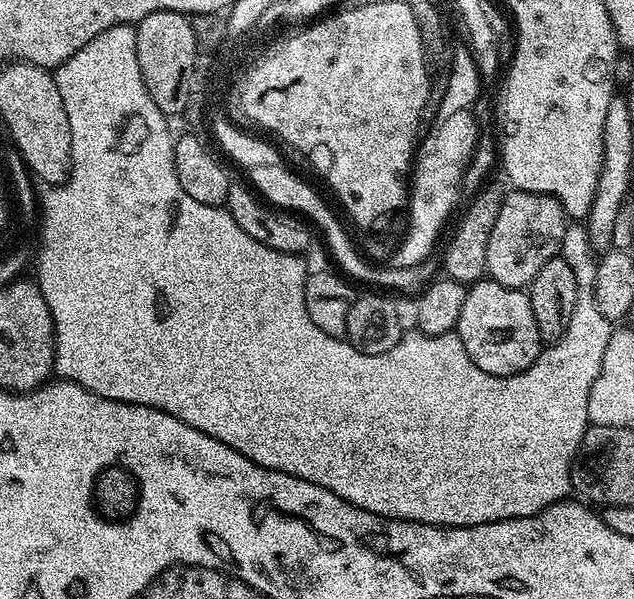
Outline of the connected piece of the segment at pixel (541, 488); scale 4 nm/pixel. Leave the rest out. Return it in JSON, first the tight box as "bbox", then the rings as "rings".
{"bbox":[36,23,610,527],"rings":[[[117,23],[112,29],[104,29],[104,33],[92,37],[92,41],[88,41],[88,45],[84,45],[84,49],[80,49],[75,55],[68,57],[66,63],[60,64],[53,72],[53,77],[60,89],[60,97],[64,97],[64,113],[68,113],[68,129],[72,137],[72,153],[70,154],[70,174],[67,175],[66,181],[51,186],[47,190],[50,192],[43,199],[41,196],[40,199],[42,248],[38,251],[36,282],[44,293],[44,301],[48,301],[48,309],[52,313],[52,321],[54,322],[54,371],[61,378],[68,379],[71,383],[80,385],[100,397],[108,397],[112,401],[135,403],[152,409],[160,409],[164,413],[168,413],[172,417],[192,425],[192,429],[200,429],[200,433],[208,433],[208,437],[216,437],[216,441],[224,441],[224,445],[236,449],[241,455],[248,457],[248,461],[252,461],[256,465],[264,465],[264,469],[276,469],[280,473],[288,473],[292,477],[300,477],[304,481],[312,481],[316,485],[336,493],[336,497],[344,497],[344,501],[348,501],[368,513],[376,513],[389,519],[407,519],[413,523],[431,523],[437,527],[471,527],[472,525],[484,525],[485,523],[495,523],[505,519],[519,519],[520,517],[535,515],[544,510],[544,508],[550,507],[553,503],[563,502],[569,496],[566,494],[571,494],[570,466],[574,464],[574,458],[580,449],[580,441],[584,437],[586,428],[591,426],[591,421],[588,417],[588,393],[592,393],[592,381],[596,381],[596,377],[600,374],[600,361],[604,361],[604,352],[610,336],[610,320],[600,313],[593,295],[593,282],[596,281],[599,260],[596,258],[594,247],[589,243],[585,226],[581,222],[574,221],[567,226],[560,252],[560,258],[568,261],[568,265],[572,265],[572,273],[576,273],[576,281],[578,282],[578,296],[576,297],[576,309],[572,309],[572,321],[568,325],[564,337],[560,337],[556,343],[549,344],[548,353],[543,354],[539,362],[528,365],[528,369],[508,377],[496,377],[492,373],[484,373],[484,369],[480,369],[480,365],[476,365],[476,361],[472,361],[472,357],[468,357],[468,349],[464,349],[464,341],[460,341],[457,330],[449,331],[443,335],[425,335],[422,331],[414,329],[411,330],[411,335],[410,332],[403,334],[402,340],[392,349],[388,349],[388,353],[369,355],[353,347],[345,338],[328,337],[328,333],[324,333],[324,329],[319,329],[312,322],[312,317],[308,317],[308,305],[306,304],[308,268],[306,268],[306,263],[302,260],[303,256],[301,254],[292,251],[277,251],[260,241],[256,241],[256,237],[248,237],[248,233],[244,233],[244,229],[240,229],[240,225],[236,225],[236,221],[225,206],[213,207],[212,205],[204,205],[200,201],[188,197],[188,193],[184,193],[184,185],[180,185],[180,177],[176,177],[176,165],[174,164],[175,136],[173,134],[170,135],[170,127],[166,124],[169,123],[167,116],[163,115],[162,110],[156,105],[156,101],[152,101],[152,97],[144,85],[144,77],[140,73],[140,61],[136,57],[136,30],[133,26]]]}

